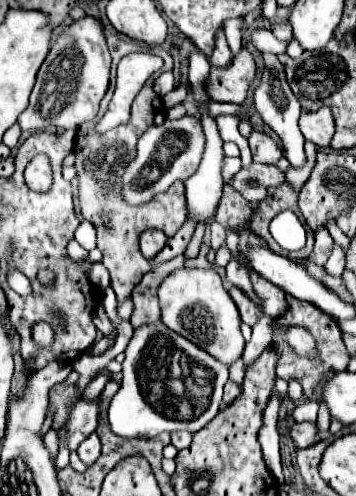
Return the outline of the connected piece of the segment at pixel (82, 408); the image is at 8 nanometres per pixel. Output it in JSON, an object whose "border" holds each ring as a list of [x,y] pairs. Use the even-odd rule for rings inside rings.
{"border":[[[99,397],[81,399],[75,403],[71,421],[69,421],[69,449],[77,449],[81,441],[85,441],[99,423]]]}

